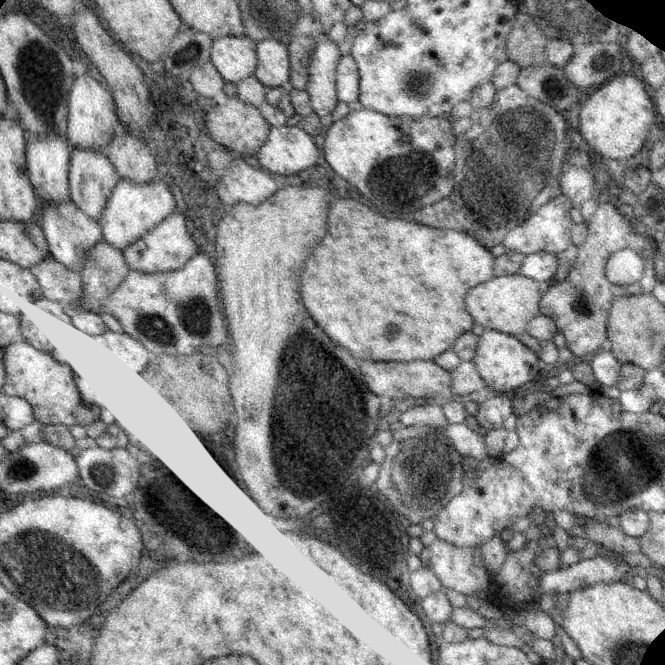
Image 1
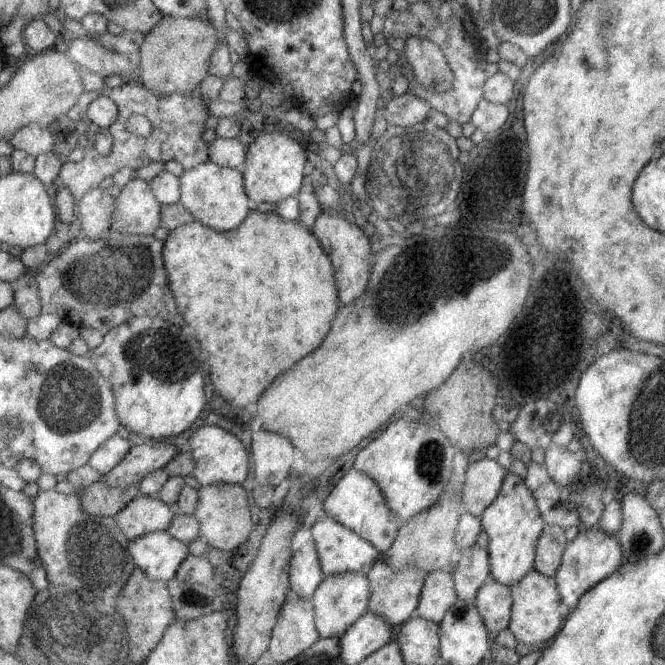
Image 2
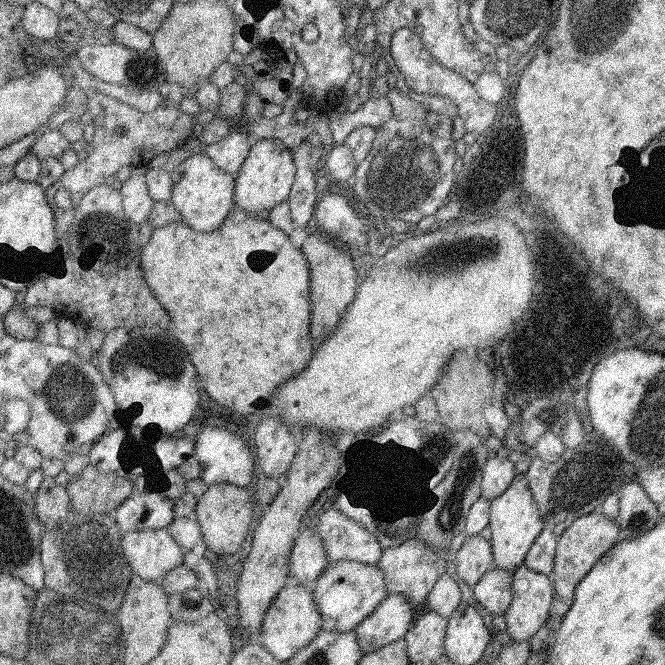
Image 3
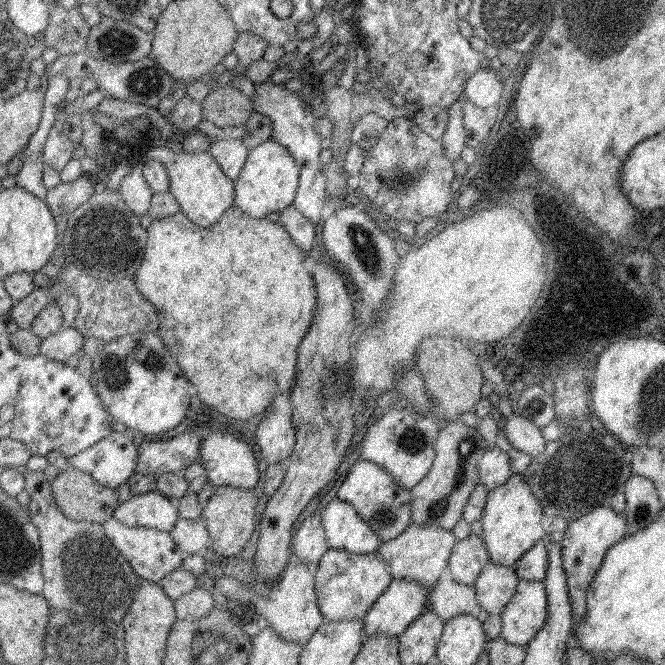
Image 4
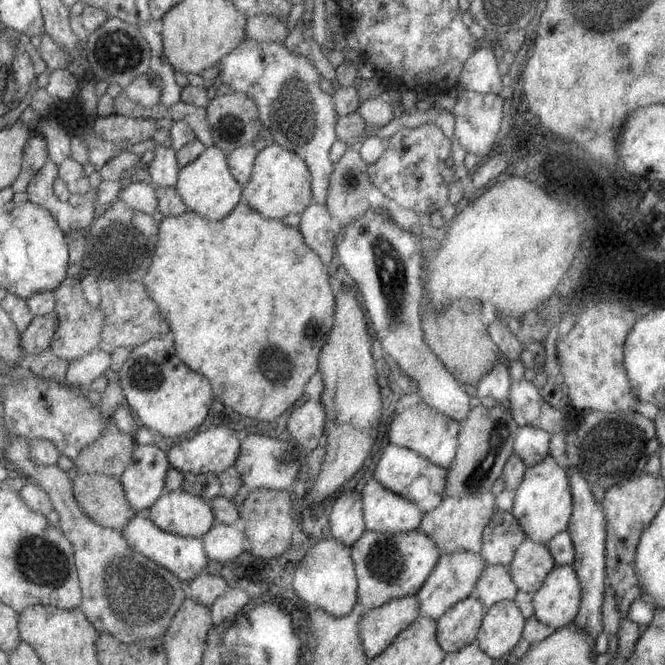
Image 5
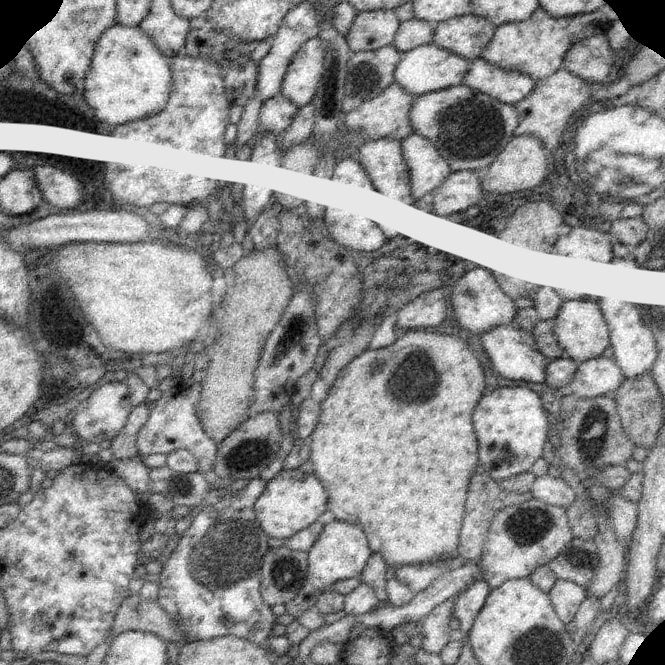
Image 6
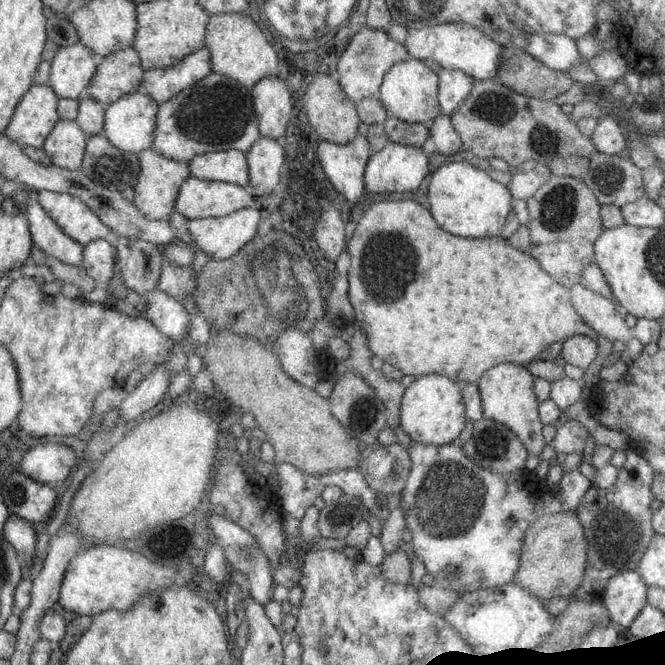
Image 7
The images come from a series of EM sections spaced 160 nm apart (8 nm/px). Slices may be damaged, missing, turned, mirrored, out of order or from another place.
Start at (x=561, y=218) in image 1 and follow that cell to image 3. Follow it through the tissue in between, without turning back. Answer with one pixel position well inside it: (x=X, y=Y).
(x=139, y=206)

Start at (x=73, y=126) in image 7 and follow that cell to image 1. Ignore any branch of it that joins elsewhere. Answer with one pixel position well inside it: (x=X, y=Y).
(x=3, y=328)

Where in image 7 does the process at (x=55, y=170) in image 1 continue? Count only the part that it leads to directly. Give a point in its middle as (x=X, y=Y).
(x=127, y=129)

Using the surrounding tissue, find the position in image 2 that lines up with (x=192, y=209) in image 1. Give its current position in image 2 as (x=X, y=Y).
(x=316, y=506)

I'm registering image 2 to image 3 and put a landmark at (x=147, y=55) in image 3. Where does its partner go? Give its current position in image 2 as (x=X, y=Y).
(x=140, y=59)

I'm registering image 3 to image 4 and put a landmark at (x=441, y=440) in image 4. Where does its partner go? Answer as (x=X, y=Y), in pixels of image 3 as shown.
(x=451, y=441)

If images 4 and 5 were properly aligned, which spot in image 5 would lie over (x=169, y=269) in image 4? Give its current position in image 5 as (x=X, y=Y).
(x=188, y=272)

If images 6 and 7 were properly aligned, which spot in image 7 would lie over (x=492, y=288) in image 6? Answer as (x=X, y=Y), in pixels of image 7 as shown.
(x=343, y=147)

